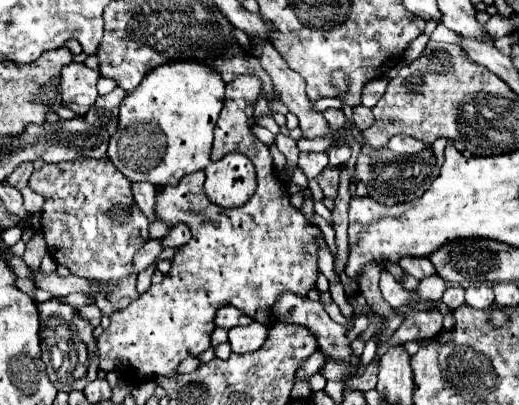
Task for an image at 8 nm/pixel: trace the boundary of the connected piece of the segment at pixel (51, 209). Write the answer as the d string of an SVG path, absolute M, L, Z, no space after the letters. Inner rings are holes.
M80 158L44 164L32 174L28 186L46 198L42 232L46 234L48 252L56 264L66 266L76 276L116 284L116 292L106 296L116 310L132 304L138 298L132 258L148 242L150 222L134 202L130 180L124 178L108 158Z

